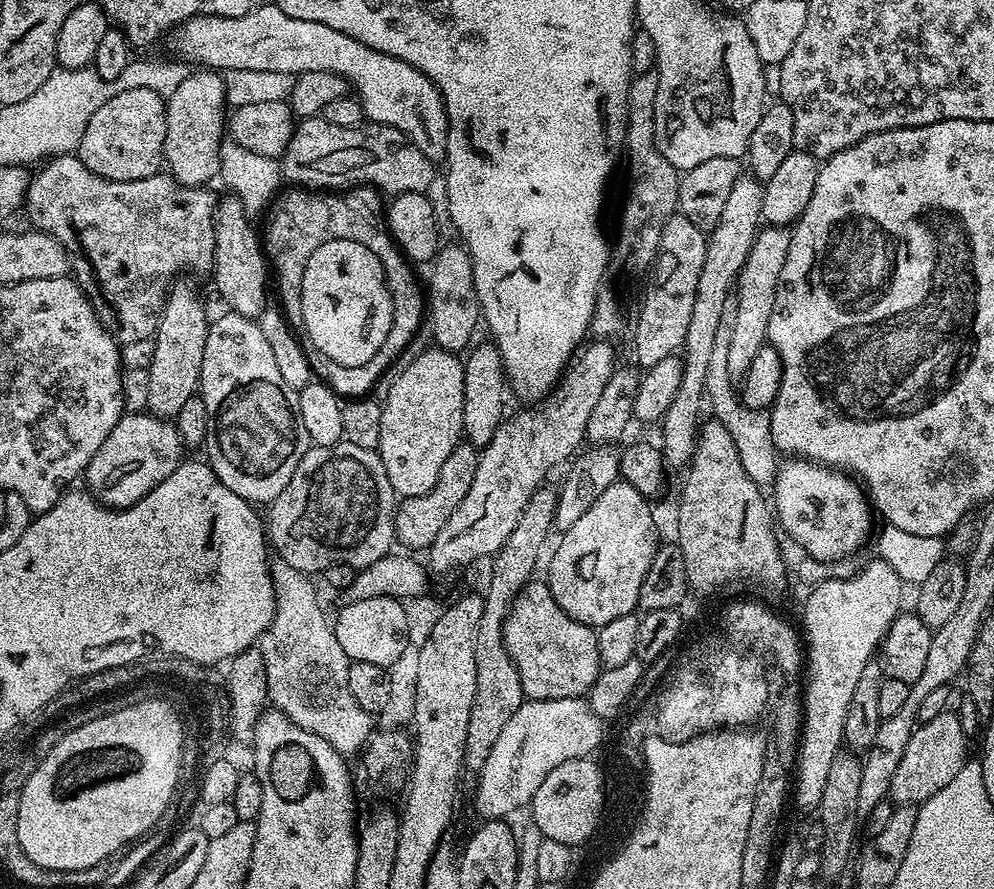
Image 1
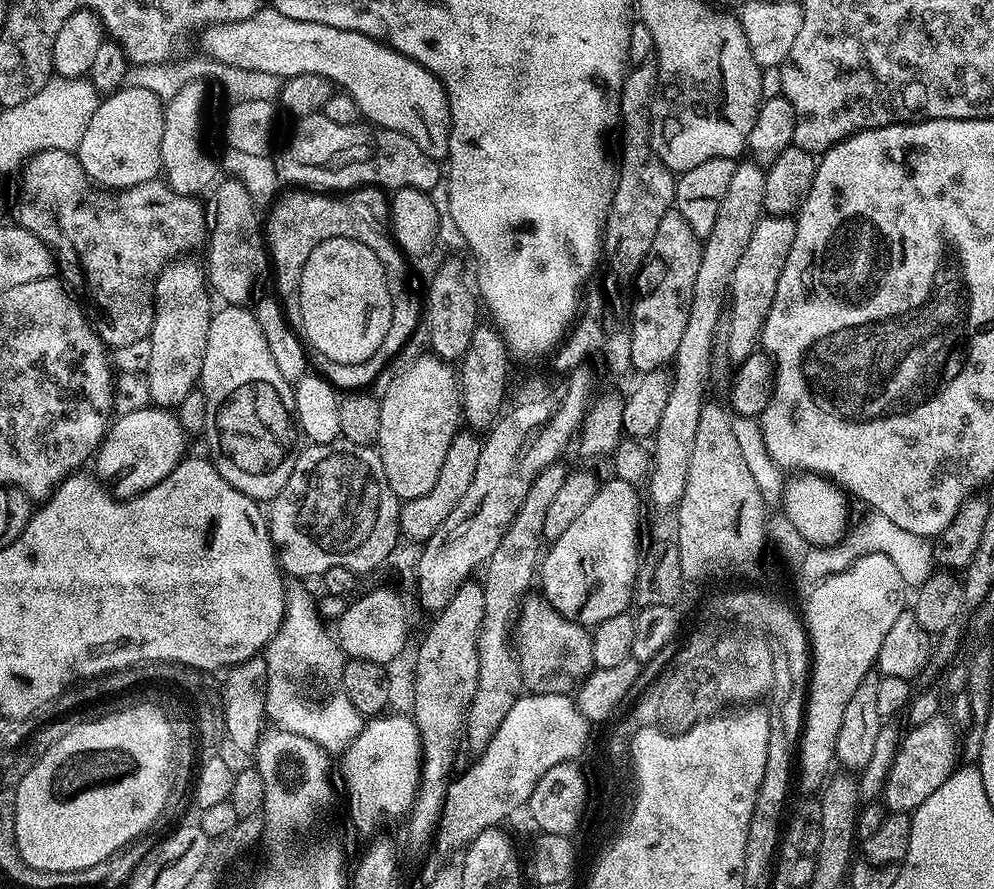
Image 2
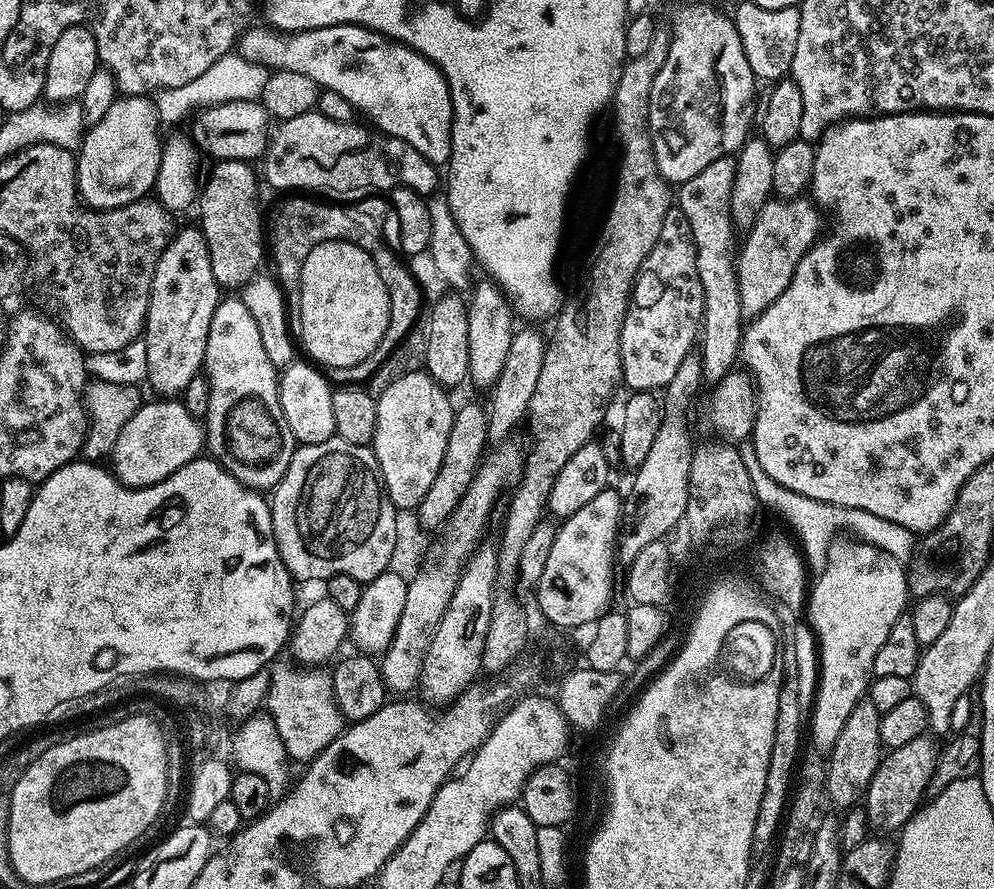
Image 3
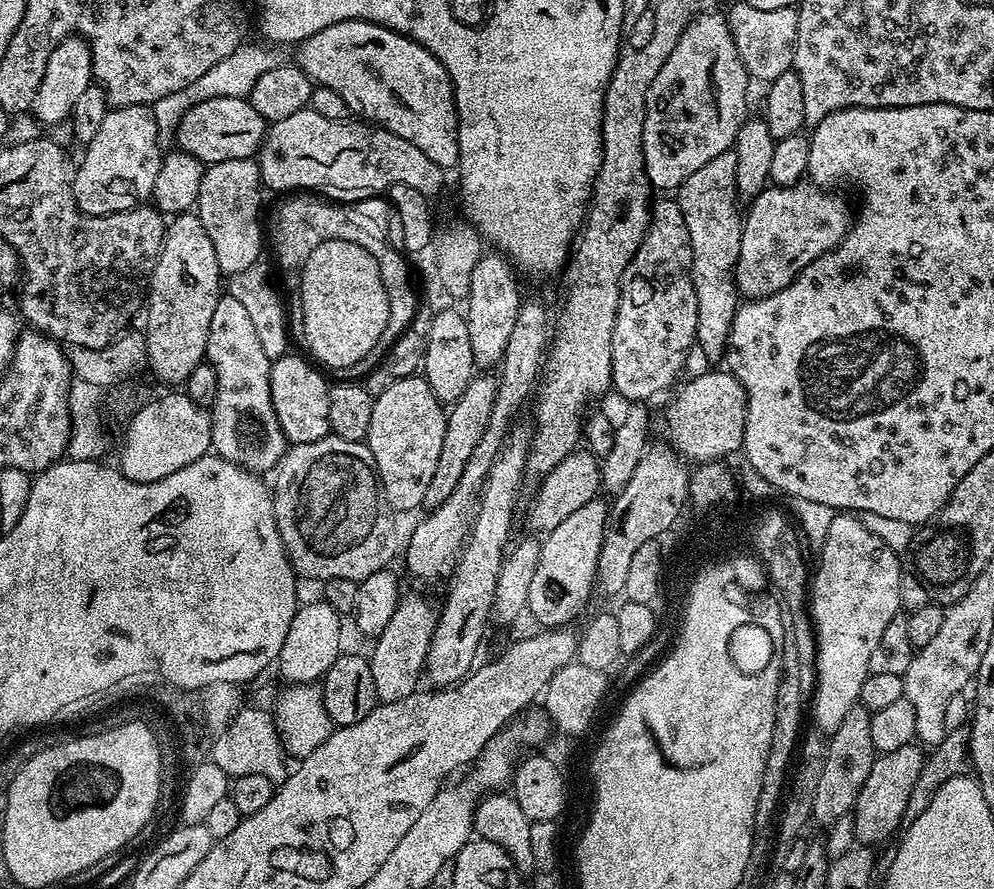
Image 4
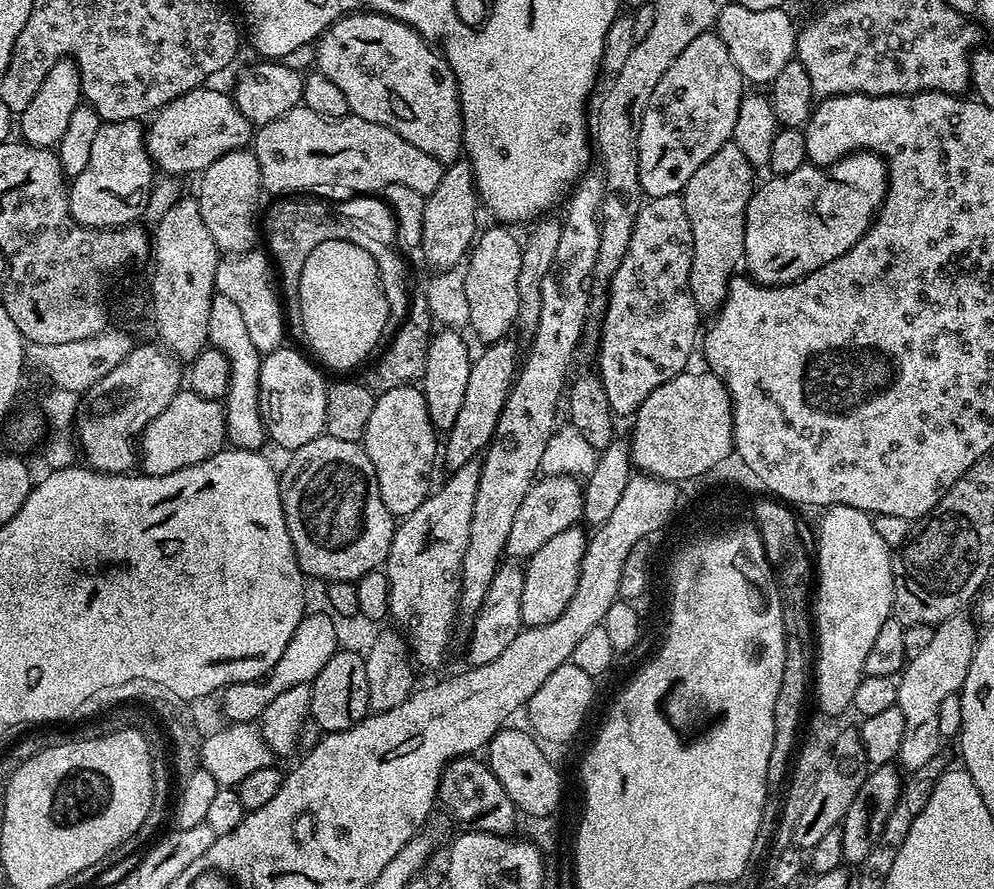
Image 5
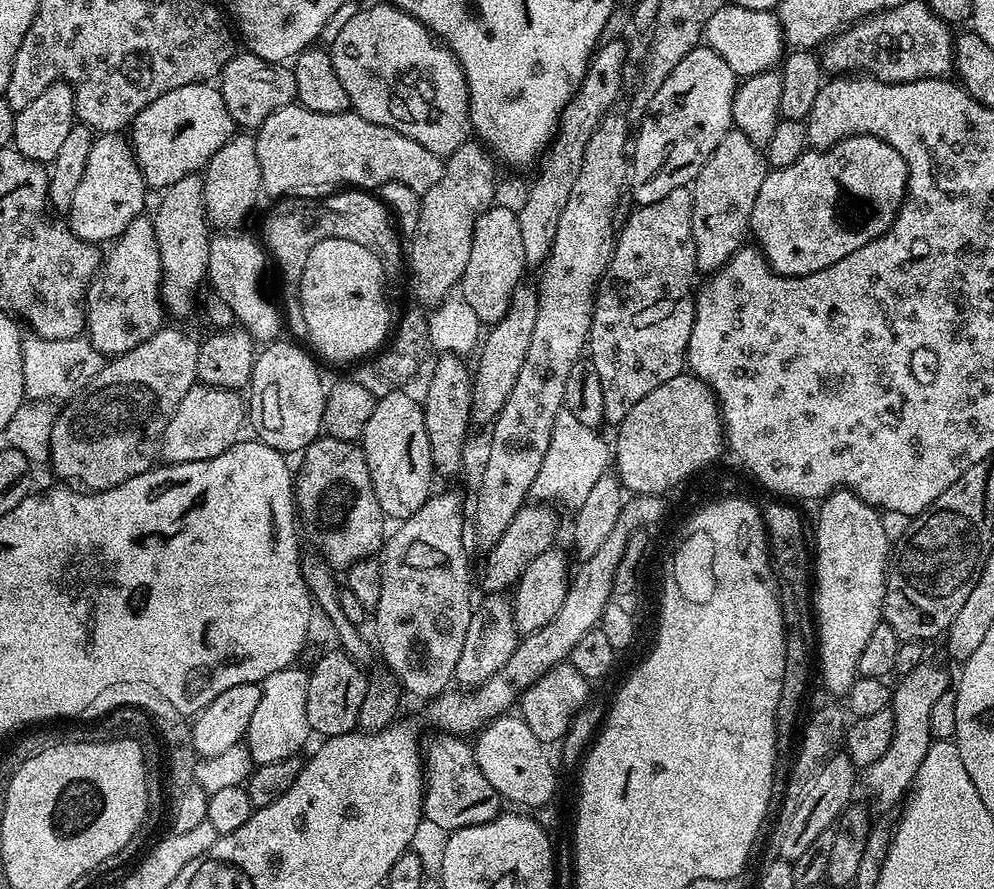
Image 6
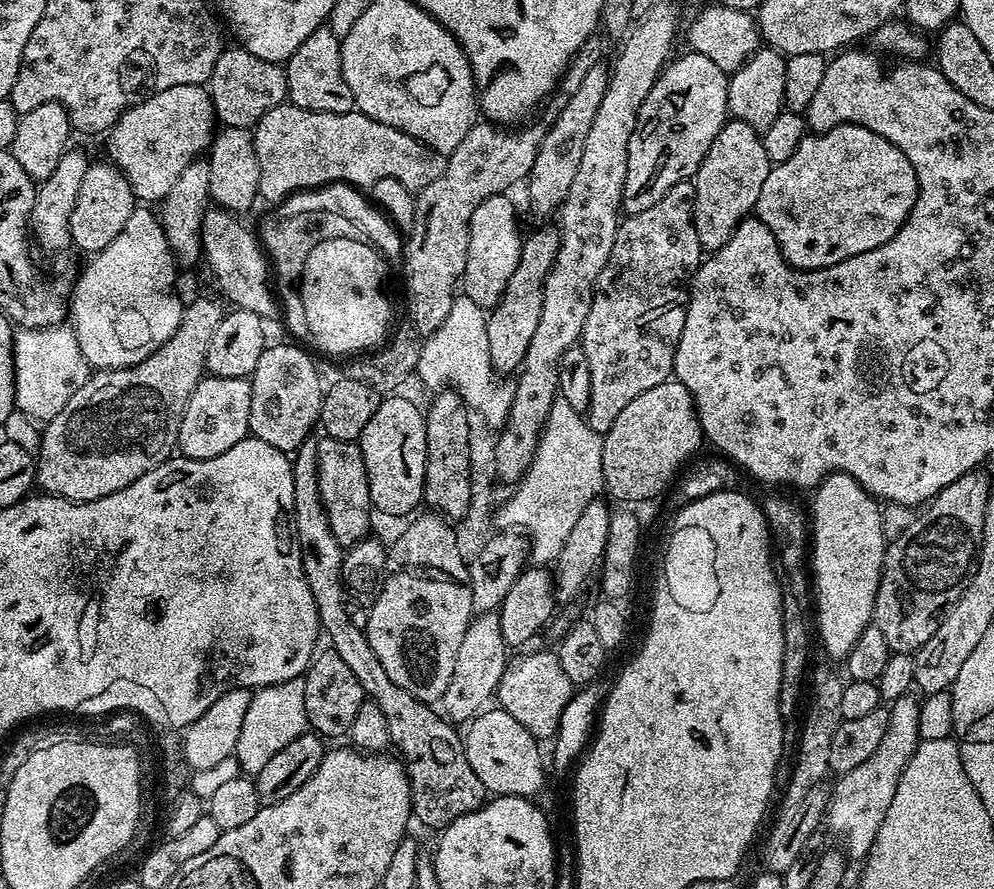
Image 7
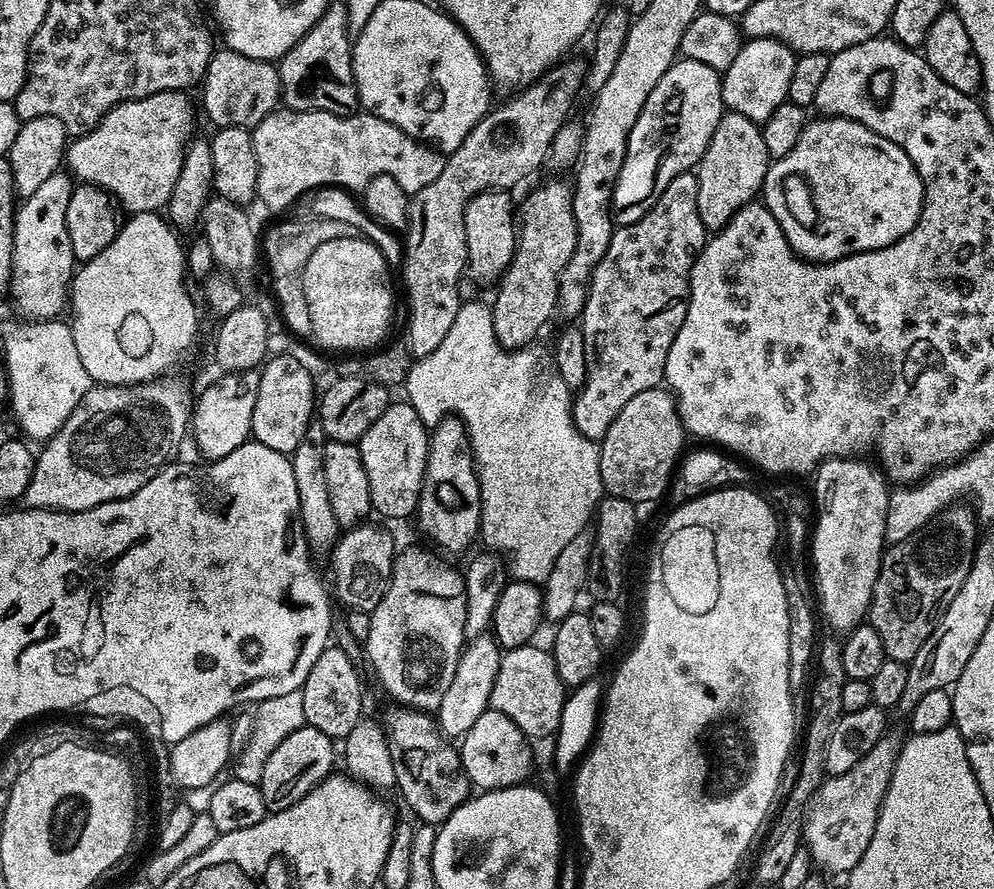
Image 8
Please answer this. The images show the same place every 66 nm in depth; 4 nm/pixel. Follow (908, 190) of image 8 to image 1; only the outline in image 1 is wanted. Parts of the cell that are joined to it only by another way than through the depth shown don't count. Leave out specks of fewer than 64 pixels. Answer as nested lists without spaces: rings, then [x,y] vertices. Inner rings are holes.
[[[764,226],[756,233],[756,240],[750,246],[750,254],[742,266],[740,275],[734,281],[734,293],[738,296],[738,315],[735,316],[735,329],[731,332],[730,350],[727,351],[727,369],[731,379],[736,382],[743,381],[746,370],[750,370],[750,362],[758,355],[758,350],[768,339],[768,323],[770,314],[774,314],[776,301],[776,287],[782,274],[782,266],[786,266],[786,254],[790,250],[792,233],[784,226]]]

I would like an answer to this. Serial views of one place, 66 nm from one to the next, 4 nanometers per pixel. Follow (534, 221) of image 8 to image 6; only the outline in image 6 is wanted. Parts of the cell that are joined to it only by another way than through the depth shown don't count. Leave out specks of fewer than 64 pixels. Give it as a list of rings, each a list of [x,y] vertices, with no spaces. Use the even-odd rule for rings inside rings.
[[[521,283],[512,295],[506,314],[497,324],[491,325],[479,345],[480,357],[474,364],[472,378],[472,417],[477,424],[491,425],[496,415],[506,406],[506,398],[510,398],[510,390],[514,390],[514,382],[522,371],[522,358],[526,358],[526,349],[530,346],[530,337],[534,334],[534,322],[538,318],[537,289]]]

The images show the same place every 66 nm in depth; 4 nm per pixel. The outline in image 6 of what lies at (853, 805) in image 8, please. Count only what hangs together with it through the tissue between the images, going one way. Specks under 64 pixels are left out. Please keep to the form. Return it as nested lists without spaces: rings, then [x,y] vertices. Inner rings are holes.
[[[925,662],[919,664],[914,671],[900,678],[900,685],[892,688],[891,710],[894,714],[894,738],[890,738],[890,746],[878,762],[874,762],[863,773],[862,784],[876,795],[878,803],[888,810],[891,804],[899,805],[912,787],[912,781],[918,774],[918,766],[922,766],[922,758],[930,750],[934,742],[930,728],[930,710],[934,702],[950,688],[948,676],[936,664]]]

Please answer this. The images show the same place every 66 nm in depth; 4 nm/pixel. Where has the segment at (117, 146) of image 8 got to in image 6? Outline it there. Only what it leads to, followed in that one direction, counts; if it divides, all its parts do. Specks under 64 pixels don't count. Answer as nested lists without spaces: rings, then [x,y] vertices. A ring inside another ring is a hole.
[[[205,82],[178,86],[178,90],[154,98],[132,119],[130,143],[145,185],[163,190],[178,182],[178,178],[197,175],[237,132],[238,125],[230,118],[230,110],[226,110],[219,87]]]

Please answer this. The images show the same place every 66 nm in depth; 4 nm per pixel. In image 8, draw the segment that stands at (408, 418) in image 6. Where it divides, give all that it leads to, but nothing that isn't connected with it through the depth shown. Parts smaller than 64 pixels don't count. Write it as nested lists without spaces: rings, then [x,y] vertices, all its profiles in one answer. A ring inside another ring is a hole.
[[[392,402],[378,422],[374,422],[374,426],[370,426],[370,430],[366,430],[359,440],[362,466],[366,470],[366,482],[370,486],[370,502],[375,515],[385,516],[388,520],[404,520],[415,513],[426,470],[429,435],[429,429],[410,405]]]

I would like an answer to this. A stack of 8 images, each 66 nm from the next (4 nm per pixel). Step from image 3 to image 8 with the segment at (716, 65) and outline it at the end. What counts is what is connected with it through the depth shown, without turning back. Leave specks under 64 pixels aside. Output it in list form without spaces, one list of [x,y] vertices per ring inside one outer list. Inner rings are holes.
[[[677,59],[675,64],[658,78],[658,86],[650,90],[650,98],[646,98],[646,106],[642,106],[642,114],[638,114],[638,122],[634,122],[634,130],[630,130],[630,138],[626,146],[622,170],[618,170],[618,178],[614,182],[610,211],[617,225],[633,224],[642,218],[654,206],[654,202],[670,186],[678,174],[693,171],[703,158],[706,148],[718,127],[718,122],[725,114],[721,73],[715,72],[704,62]]]

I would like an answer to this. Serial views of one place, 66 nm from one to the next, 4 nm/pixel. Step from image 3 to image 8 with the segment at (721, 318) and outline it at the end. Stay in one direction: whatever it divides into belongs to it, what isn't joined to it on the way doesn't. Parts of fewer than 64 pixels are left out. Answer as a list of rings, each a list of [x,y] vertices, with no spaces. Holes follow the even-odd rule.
[[[725,111],[696,167],[698,214],[707,231],[723,229],[737,210],[751,203],[761,193],[771,161],[761,127],[745,115]]]

